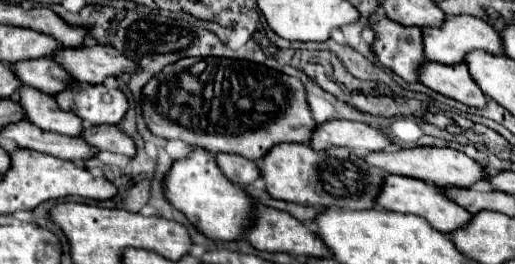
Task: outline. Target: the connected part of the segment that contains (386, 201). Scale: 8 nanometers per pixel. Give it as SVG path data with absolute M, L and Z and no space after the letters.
M387 175L383 191L379 193L377 205L385 207L385 209L391 209L391 211L397 211L397 213L419 215L419 217L427 219L441 233L453 233L457 229L467 227L469 221L471 221L471 213L465 211L455 201L451 201L441 189L437 189L435 185L431 185L427 181L413 179L413 177L403 177L403 175Z

